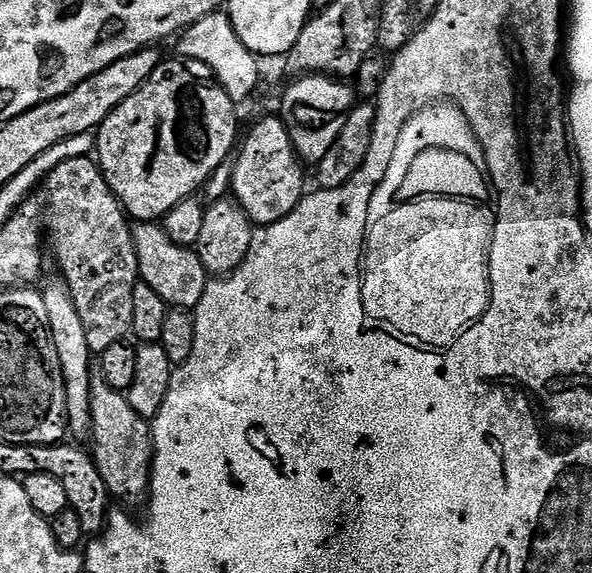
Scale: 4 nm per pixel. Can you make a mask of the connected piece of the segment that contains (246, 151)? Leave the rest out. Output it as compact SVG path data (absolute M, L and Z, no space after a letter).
M277 114L270 115L255 125L246 140L241 140L235 173L231 179L233 198L241 205L242 212L251 223L258 227L272 225L288 217L288 213L292 213L292 209L296 209L296 205L304 198L307 187L302 170L304 164L294 152L286 124Z

